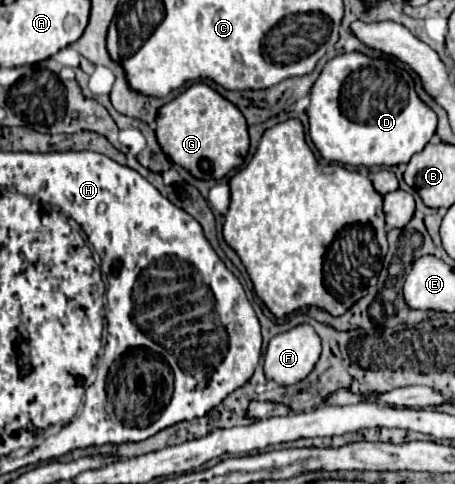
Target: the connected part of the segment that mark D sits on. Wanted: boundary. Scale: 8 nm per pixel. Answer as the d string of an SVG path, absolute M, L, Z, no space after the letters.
M349 52L329 60L311 88L309 136L327 162L397 166L421 152L437 130L437 114L417 96L413 76L393 60Z

